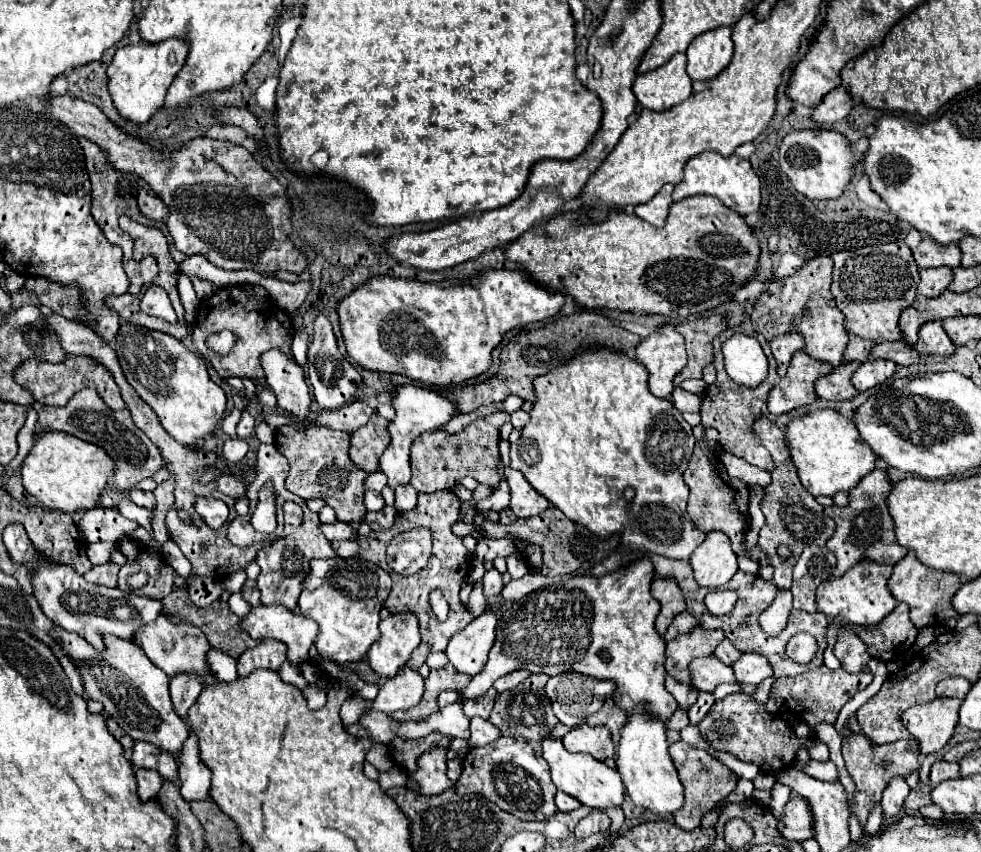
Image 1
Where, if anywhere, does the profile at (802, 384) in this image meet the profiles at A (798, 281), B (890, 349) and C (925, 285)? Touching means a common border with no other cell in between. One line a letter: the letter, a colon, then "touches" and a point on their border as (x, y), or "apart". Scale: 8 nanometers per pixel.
A: touches (818, 359)
B: apart
C: apart

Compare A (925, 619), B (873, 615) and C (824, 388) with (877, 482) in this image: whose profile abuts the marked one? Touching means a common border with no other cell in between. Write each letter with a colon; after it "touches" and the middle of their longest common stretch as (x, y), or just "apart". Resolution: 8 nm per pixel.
A: touches (900, 559)
B: touches (861, 561)
C: apart

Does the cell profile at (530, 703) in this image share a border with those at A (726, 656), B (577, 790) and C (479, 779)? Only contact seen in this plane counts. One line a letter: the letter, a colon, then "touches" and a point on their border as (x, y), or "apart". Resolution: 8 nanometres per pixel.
A: apart
B: touches (540, 743)
C: touches (524, 741)

